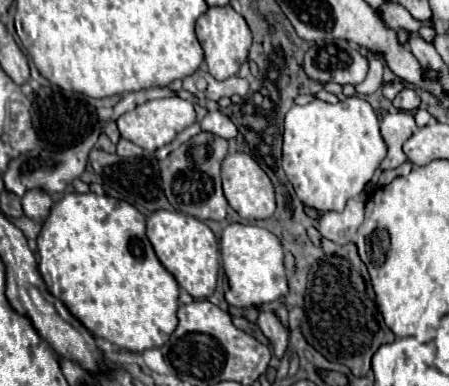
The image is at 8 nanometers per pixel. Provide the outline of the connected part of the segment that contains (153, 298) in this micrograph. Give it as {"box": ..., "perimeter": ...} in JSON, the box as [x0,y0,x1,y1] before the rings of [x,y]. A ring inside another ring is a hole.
{"box":[37,193,179,353],"perimeter":[[[69,193],[53,205],[37,237],[39,273],[49,291],[61,299],[71,315],[77,317],[95,337],[103,337],[133,353],[163,347],[177,327],[179,307],[179,285],[161,265],[145,237],[145,221],[145,215],[125,201],[95,193]]]}

